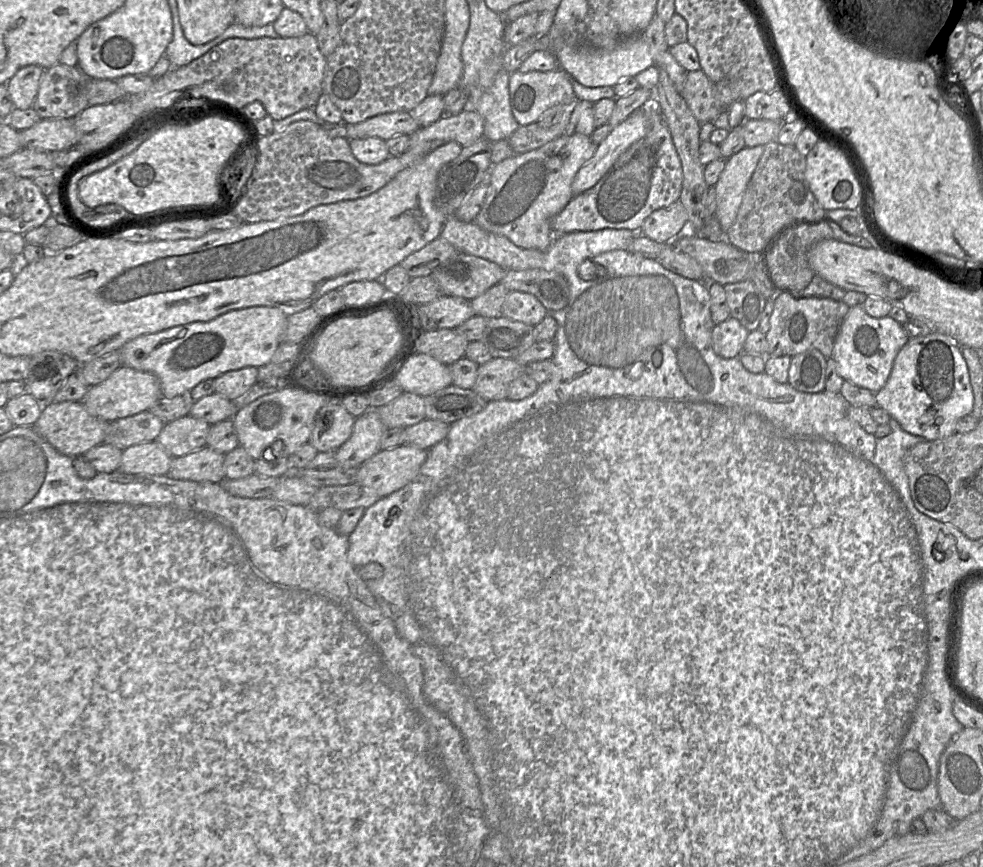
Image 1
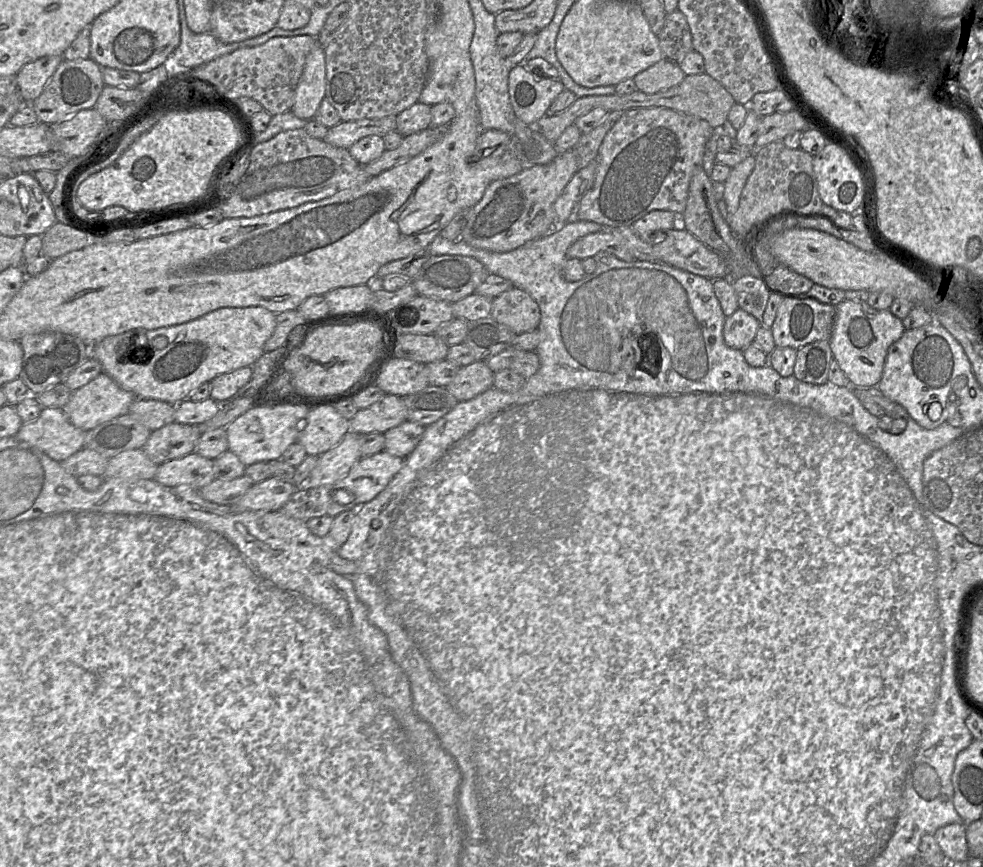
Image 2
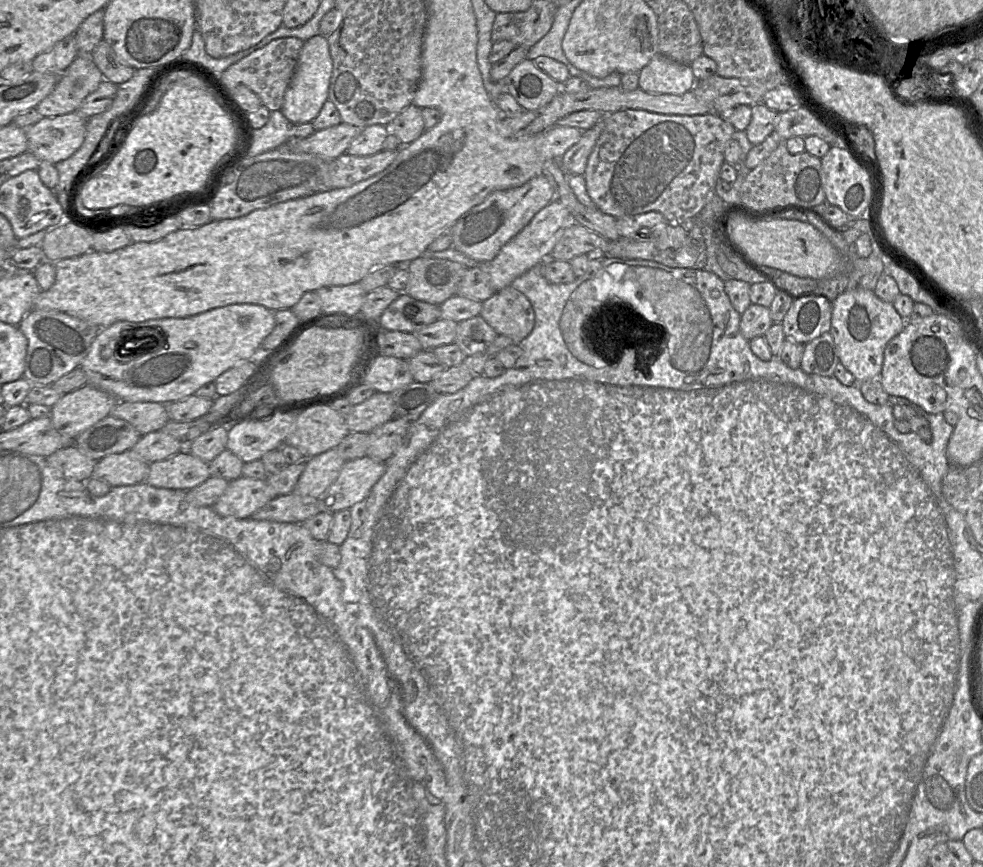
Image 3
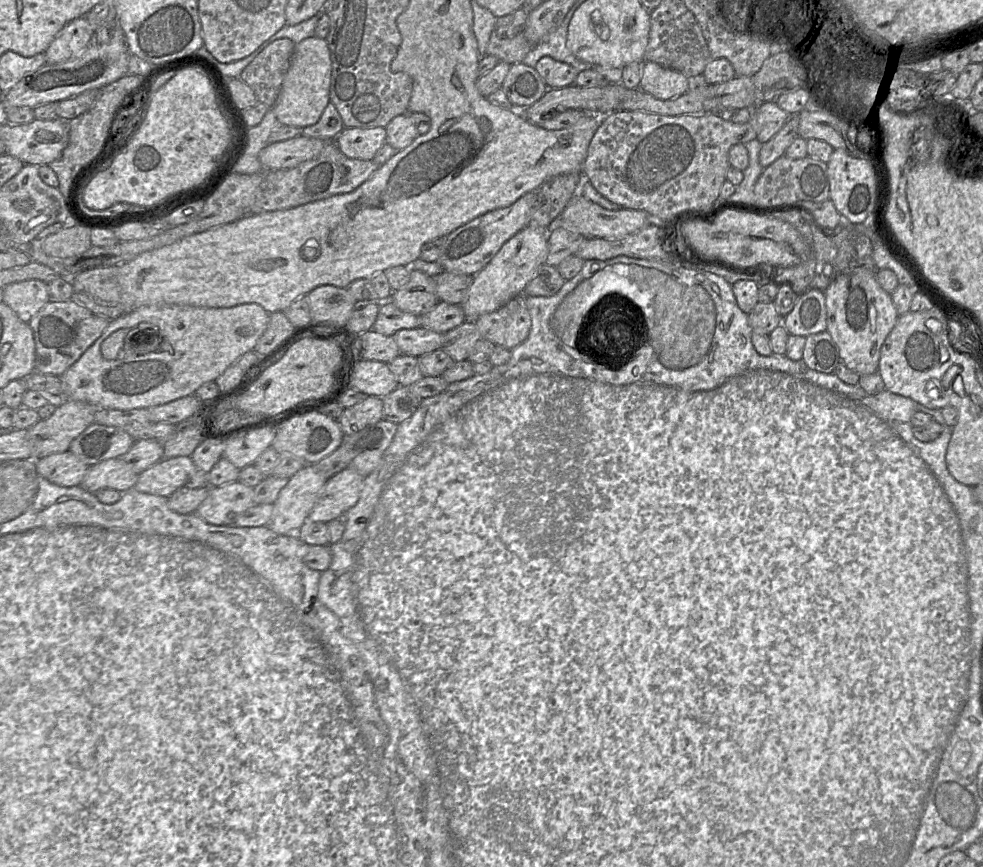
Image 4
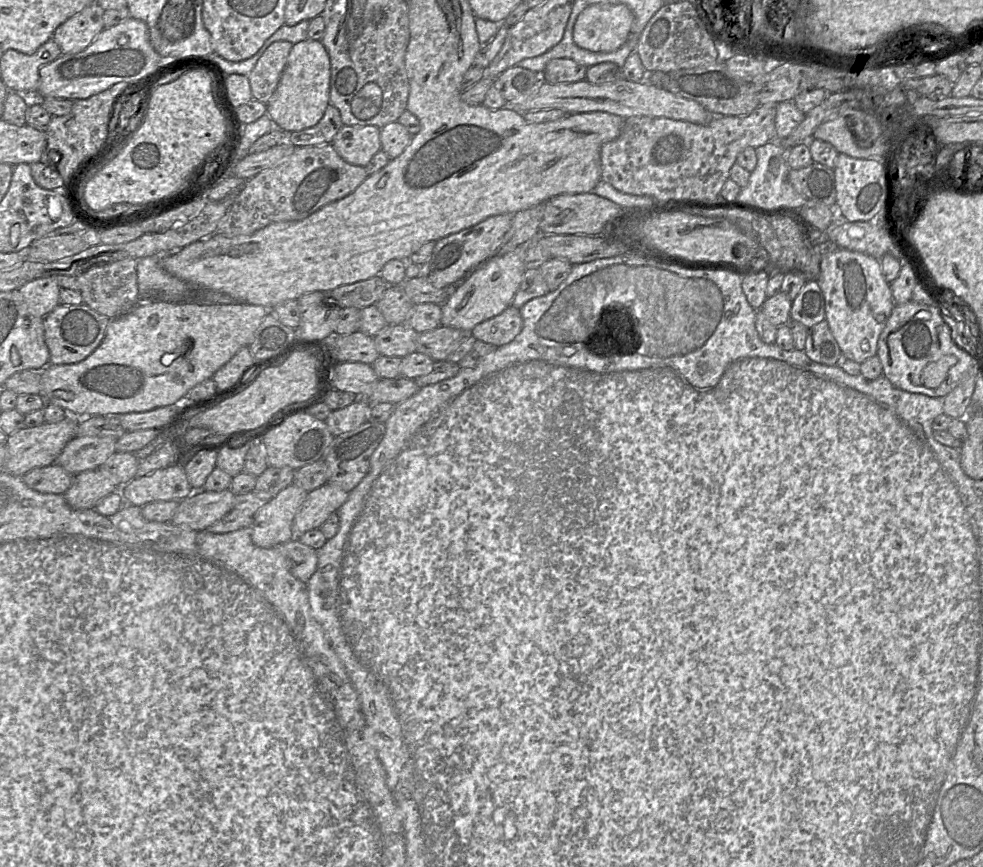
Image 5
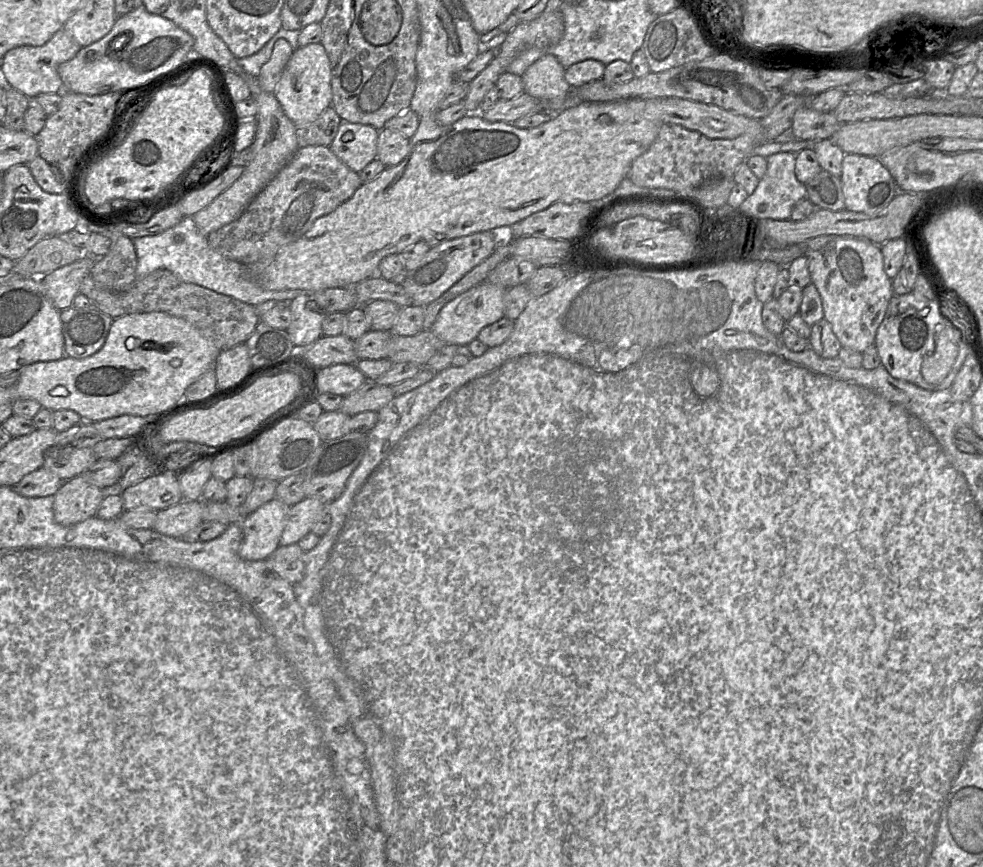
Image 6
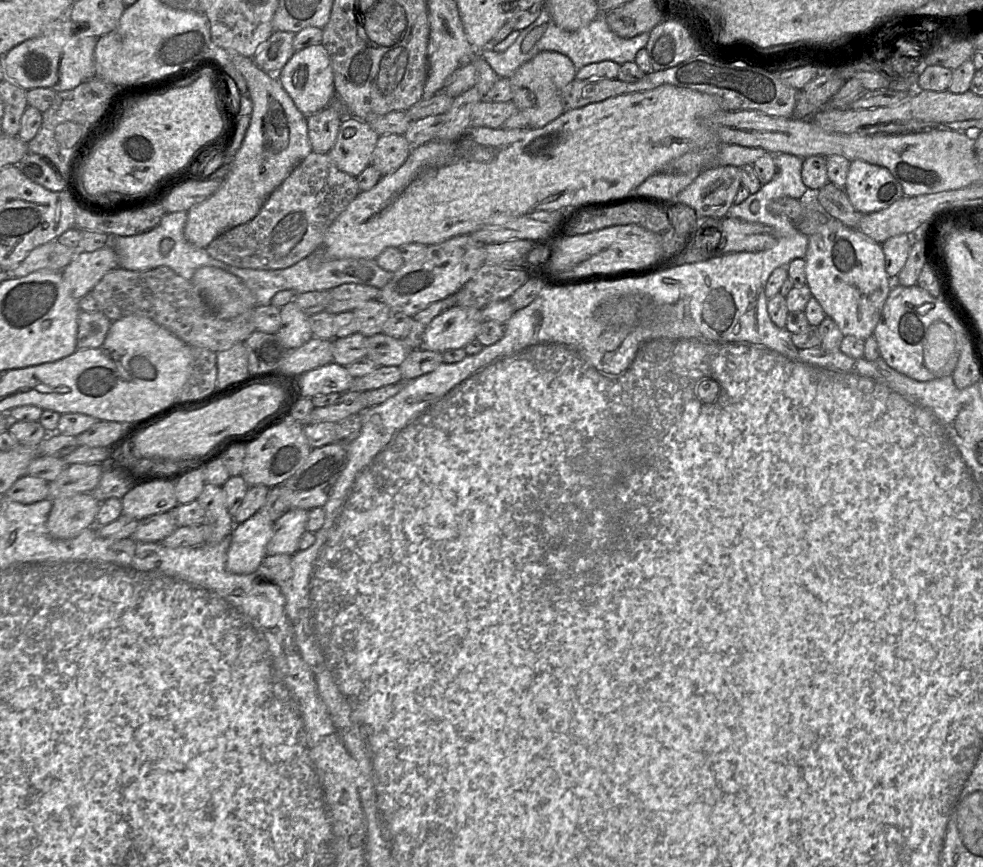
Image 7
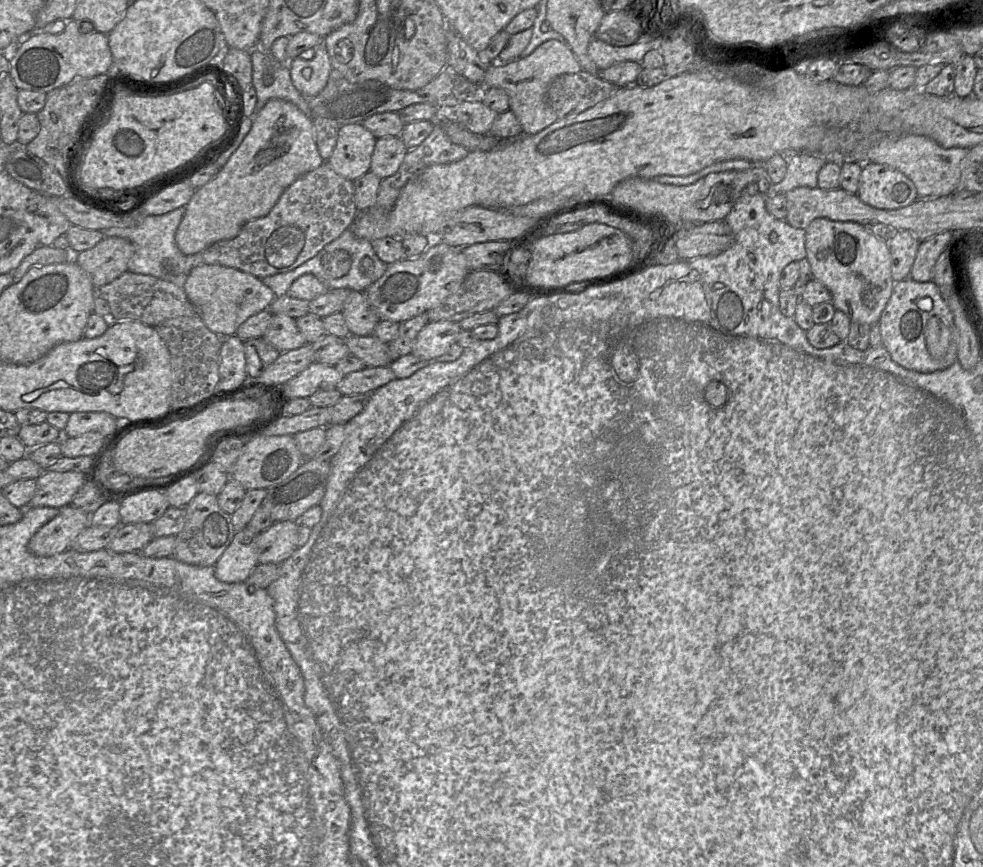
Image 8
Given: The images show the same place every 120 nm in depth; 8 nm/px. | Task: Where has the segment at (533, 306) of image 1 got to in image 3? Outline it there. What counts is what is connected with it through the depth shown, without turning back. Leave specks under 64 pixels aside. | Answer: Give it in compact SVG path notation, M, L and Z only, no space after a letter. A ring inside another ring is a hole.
M511 285L494 293L482 302L480 315L498 335L521 342L535 325L531 302Z

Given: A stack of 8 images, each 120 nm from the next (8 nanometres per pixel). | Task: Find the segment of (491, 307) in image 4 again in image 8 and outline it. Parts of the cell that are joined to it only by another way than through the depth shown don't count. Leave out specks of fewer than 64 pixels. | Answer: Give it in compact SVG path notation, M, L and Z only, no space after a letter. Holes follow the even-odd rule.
M441 320L429 322L418 333L412 354L423 360L434 360L445 354L453 343L457 343L461 331L459 323L455 321Z

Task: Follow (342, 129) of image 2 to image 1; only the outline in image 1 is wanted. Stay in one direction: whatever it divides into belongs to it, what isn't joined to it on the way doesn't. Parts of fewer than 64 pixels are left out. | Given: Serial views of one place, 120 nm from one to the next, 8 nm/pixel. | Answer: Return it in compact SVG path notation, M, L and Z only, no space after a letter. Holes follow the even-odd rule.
M407 111L379 114L356 124L347 124L349 140L379 137L385 141L396 135L411 135L420 128Z

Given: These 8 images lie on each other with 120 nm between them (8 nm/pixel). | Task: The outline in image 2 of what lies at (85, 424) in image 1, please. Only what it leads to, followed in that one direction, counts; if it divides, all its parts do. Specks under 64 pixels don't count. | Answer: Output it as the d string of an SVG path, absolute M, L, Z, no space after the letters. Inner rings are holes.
M43 407L38 418L23 423L15 437L61 463L85 446L86 432L70 422L63 408Z

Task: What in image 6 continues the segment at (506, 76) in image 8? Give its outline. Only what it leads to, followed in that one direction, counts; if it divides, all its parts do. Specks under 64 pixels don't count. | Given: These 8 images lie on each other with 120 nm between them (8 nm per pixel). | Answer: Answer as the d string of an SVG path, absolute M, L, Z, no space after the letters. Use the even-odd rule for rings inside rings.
M544 55L528 67L521 76L524 92L540 100L544 104L545 111L539 113L556 114L560 111L564 111L562 110L563 102L567 93L572 89L566 82L564 74L565 68L555 56Z

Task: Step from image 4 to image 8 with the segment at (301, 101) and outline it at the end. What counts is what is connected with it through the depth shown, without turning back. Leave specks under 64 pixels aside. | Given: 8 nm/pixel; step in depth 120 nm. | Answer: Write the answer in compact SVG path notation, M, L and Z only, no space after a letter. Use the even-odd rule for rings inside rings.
M323 44L313 48L311 59L300 56L289 60L288 68L295 88L306 98L319 94L326 86L332 66Z

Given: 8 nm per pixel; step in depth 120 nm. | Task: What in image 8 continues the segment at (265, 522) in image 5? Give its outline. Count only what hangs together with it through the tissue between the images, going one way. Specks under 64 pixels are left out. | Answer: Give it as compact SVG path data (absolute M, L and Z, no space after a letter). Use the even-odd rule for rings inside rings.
M246 528L236 532L232 542L214 565L218 580L226 583L246 582L259 563L257 535Z

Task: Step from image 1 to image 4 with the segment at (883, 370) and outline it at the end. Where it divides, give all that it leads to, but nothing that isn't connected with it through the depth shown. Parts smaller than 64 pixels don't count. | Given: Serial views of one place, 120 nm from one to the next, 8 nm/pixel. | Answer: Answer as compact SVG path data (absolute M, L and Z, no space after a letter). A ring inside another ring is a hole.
M856 267L849 273L840 274L824 291L827 311L827 331L836 343L841 361L858 375L873 374L878 371L881 347L898 320L898 312L887 293L876 280L876 270Z

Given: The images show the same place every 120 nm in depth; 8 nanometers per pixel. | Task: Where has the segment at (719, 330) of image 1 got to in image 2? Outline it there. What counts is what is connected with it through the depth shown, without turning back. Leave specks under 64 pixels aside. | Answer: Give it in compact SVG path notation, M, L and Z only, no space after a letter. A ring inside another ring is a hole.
M738 308L726 317L723 327L723 338L730 348L744 351L754 342L761 323L754 316Z

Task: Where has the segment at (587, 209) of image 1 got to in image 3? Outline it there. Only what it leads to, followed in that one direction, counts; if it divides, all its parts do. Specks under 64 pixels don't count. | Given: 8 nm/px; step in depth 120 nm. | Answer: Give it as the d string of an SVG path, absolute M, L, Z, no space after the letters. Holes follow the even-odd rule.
M626 109L604 115L602 124L603 132L588 158L587 167L583 174L587 193L596 208L602 213L613 216L614 218L656 211L661 213L667 222L675 224L689 224L692 222L715 193L717 182L720 179L720 170L725 162L724 151L726 145L733 139L733 135L736 131L735 127L727 120L727 117L715 113L707 113L704 115L665 115L645 110Z

